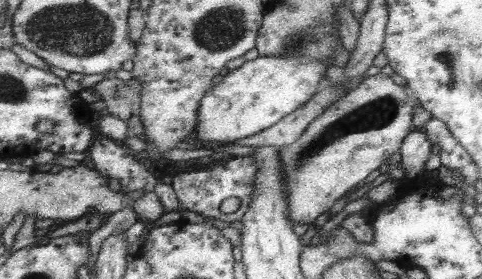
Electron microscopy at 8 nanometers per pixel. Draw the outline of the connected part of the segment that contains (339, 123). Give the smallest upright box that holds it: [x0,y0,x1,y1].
[279,73,417,224]

